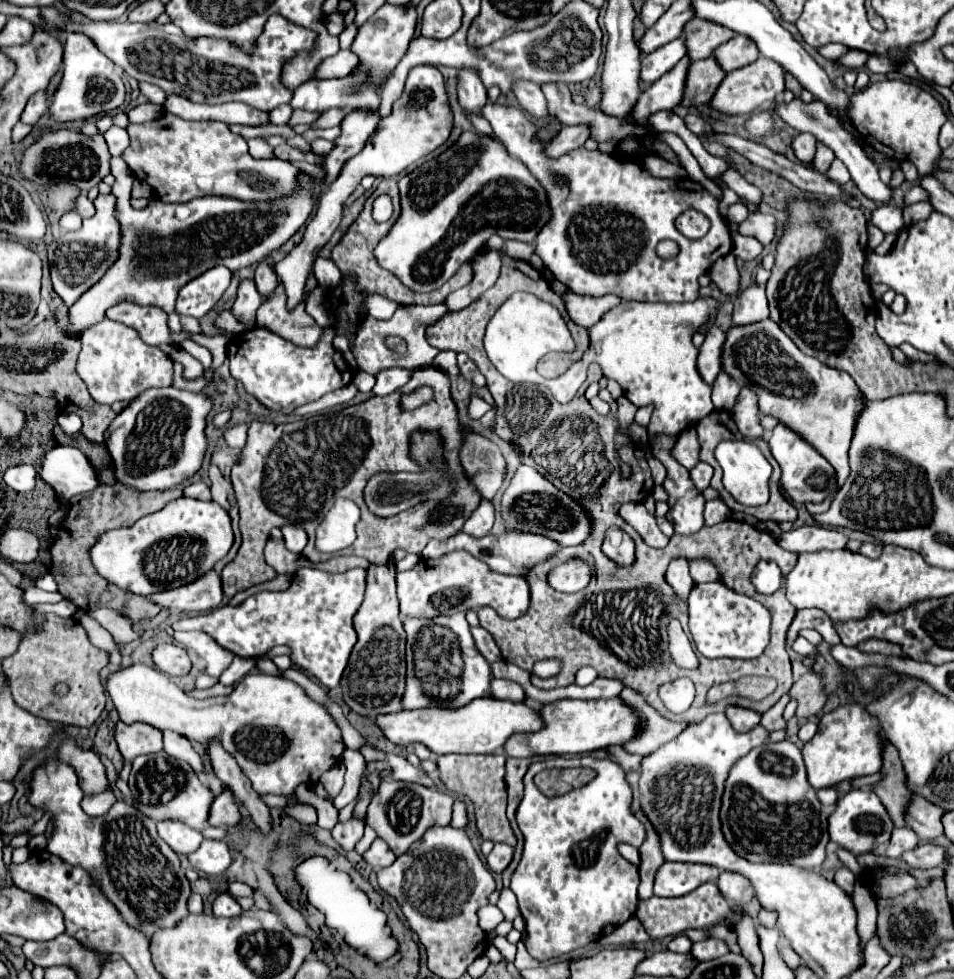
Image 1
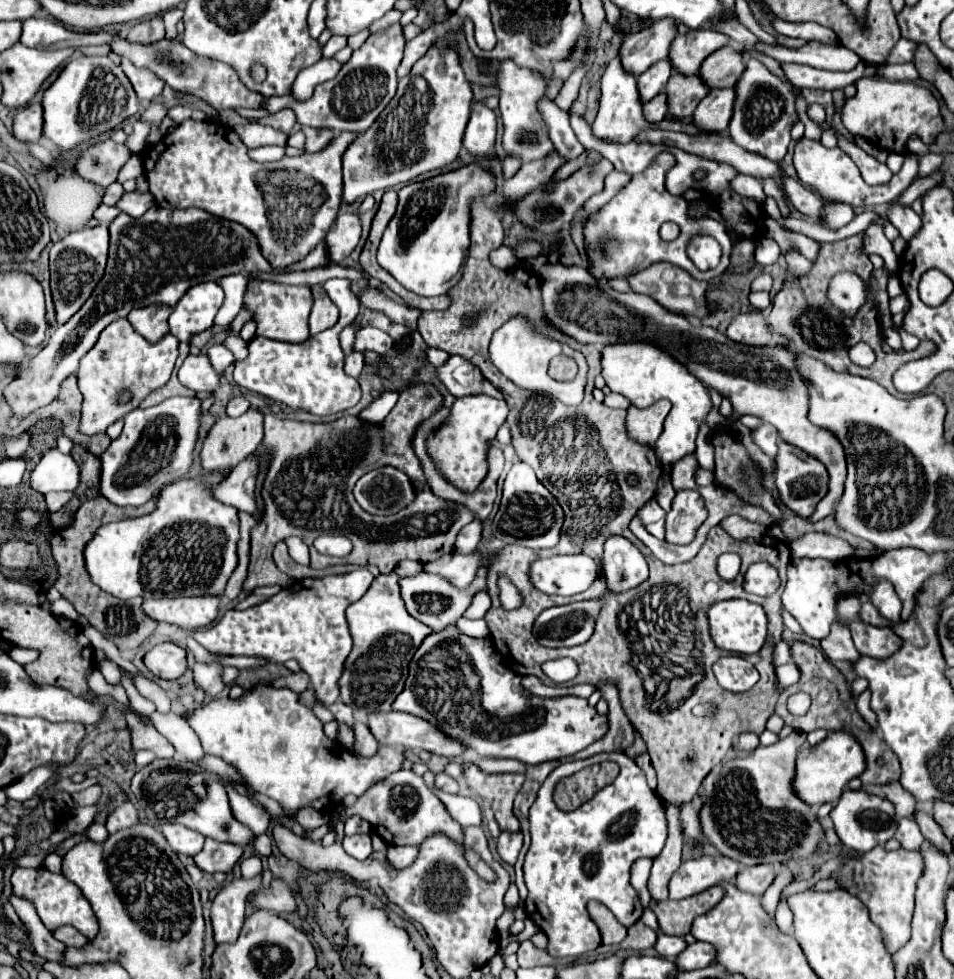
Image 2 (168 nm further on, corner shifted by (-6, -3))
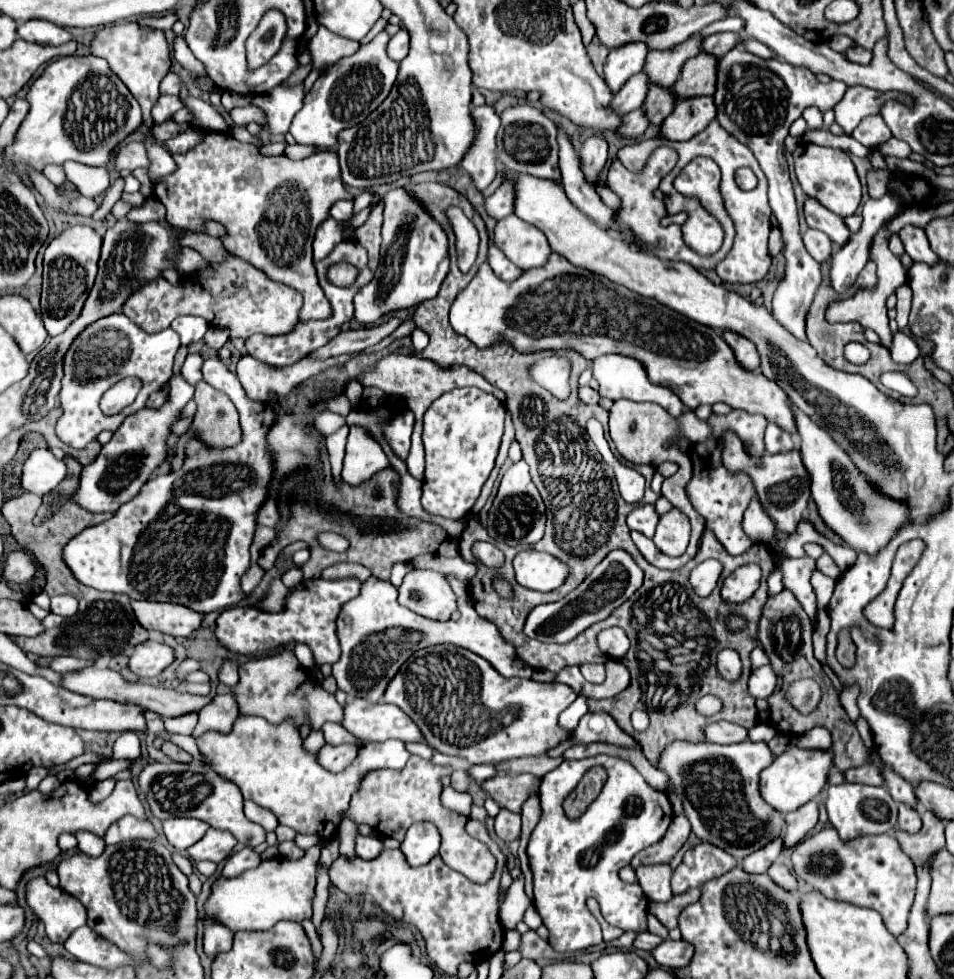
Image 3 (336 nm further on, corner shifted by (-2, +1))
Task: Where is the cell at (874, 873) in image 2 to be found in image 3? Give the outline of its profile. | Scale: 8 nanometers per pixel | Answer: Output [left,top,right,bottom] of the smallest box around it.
[792,826,916,936]

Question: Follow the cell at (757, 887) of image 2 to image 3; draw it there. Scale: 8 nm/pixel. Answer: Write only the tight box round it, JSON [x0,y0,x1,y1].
[742,836,784,874]

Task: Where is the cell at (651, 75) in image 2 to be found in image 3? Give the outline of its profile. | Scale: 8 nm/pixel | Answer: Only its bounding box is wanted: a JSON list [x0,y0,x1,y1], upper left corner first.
[610,74,648,116]

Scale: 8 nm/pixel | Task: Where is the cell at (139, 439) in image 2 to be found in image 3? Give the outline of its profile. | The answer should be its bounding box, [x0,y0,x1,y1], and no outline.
[72,376,194,512]

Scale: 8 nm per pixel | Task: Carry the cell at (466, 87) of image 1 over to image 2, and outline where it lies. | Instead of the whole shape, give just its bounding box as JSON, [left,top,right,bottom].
[464,102,496,156]

